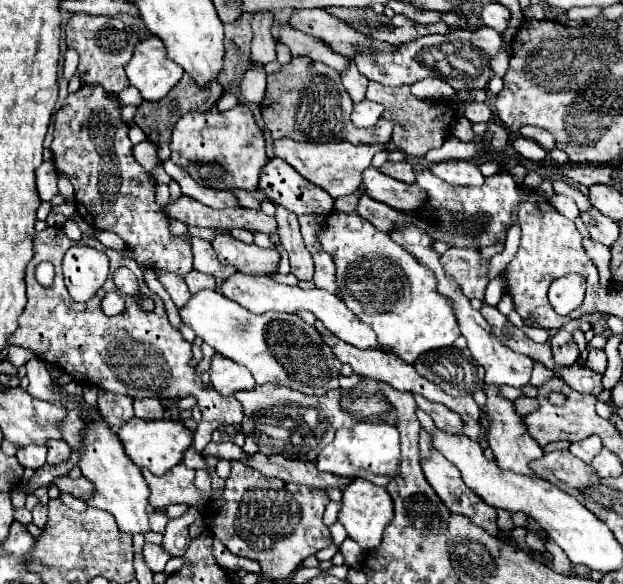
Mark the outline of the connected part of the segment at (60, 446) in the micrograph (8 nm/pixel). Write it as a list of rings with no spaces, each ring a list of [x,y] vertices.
[[[50,441],[46,443],[46,447],[48,447],[48,459],[46,459],[48,465],[58,465],[70,459],[70,447],[64,441]]]

